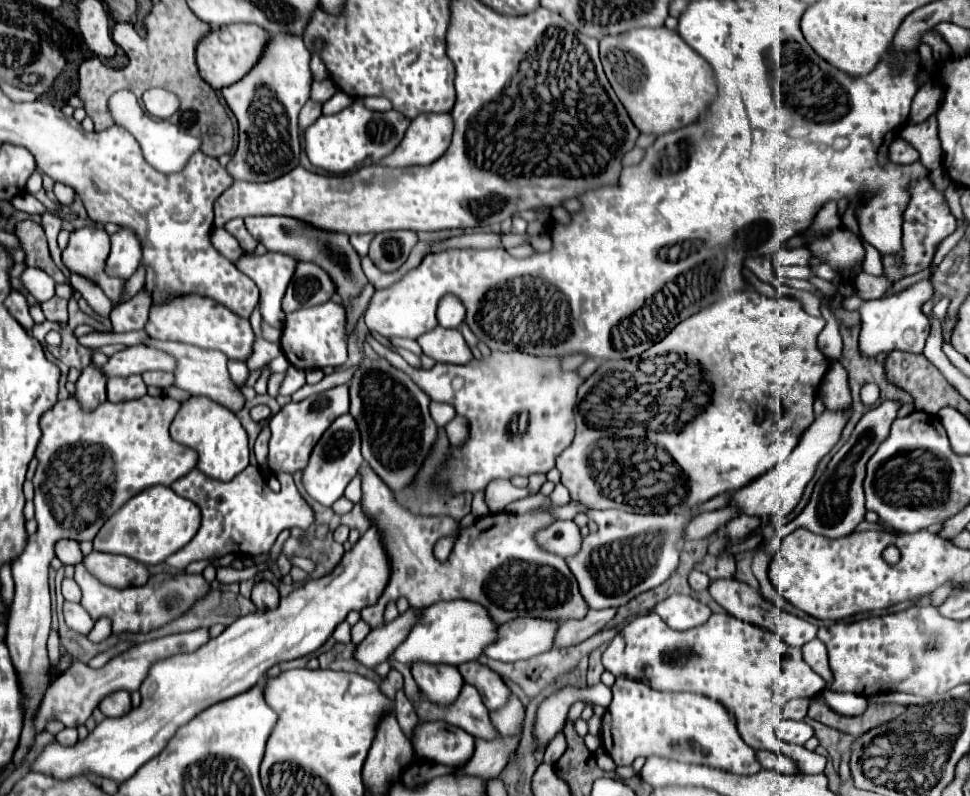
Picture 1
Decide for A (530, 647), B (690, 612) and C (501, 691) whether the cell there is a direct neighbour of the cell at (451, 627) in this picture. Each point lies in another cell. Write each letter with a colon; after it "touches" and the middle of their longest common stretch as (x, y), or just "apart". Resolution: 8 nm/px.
A: touches (495, 640)
B: apart
C: touches (467, 662)

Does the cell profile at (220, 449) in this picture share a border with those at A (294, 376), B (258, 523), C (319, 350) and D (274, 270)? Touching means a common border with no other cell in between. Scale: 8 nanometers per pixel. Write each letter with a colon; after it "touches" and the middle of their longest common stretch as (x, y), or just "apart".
A: apart
B: touches (218, 479)
C: apart
D: apart

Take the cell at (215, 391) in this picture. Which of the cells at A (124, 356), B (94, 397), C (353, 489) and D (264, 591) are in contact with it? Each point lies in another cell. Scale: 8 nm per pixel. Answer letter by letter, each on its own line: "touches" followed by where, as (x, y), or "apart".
A: touches (163, 353)
B: apart
C: apart
D: apart

